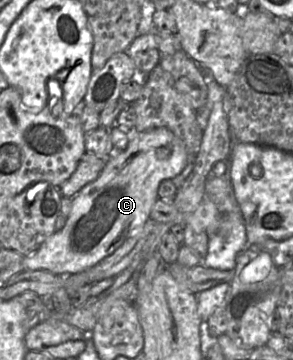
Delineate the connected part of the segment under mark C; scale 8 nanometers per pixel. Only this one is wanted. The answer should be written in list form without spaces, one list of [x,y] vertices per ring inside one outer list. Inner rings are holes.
[[[165,127],[143,132],[130,131],[127,147],[112,153],[100,175],[72,198],[72,209],[64,228],[52,234],[34,253],[24,257],[24,270],[46,270],[54,275],[84,272],[115,252],[128,237],[145,226],[158,199],[160,183],[165,179],[172,180],[186,167],[188,154],[181,139]]]

